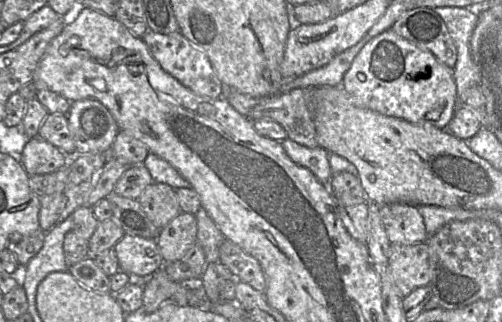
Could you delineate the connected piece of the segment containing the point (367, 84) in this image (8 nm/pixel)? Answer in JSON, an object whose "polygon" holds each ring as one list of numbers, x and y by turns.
{"polygon":[[391,29,370,40,354,58,345,73,341,87,360,107,379,114,415,124,426,124,446,129,457,108,454,68,441,63,436,57,403,39]]}

